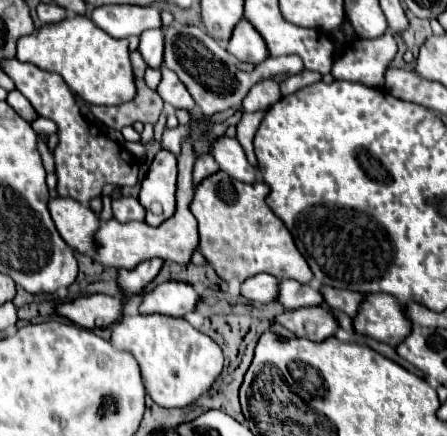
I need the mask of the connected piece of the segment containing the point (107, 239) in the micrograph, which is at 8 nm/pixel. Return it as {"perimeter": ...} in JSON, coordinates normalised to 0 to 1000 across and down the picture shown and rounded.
{"perimeter":[[[441,252],[427,257],[427,312],[423,321],[409,330],[409,344],[400,353],[400,408],[396,408],[396,482],[383,500],[374,500],[360,518],[329,518],[329,509],[280,509],[271,514],[266,505],[248,500],[239,509],[226,509],[217,537],[213,537],[213,560],[217,560],[217,573],[213,573],[213,592],[217,601],[226,601],[230,610],[244,610],[244,615],[280,615],[280,619],[293,619],[302,615],[311,601],[320,596],[333,596],[333,592],[365,592],[365,596],[387,596],[387,601],[400,601],[400,606],[414,606],[427,596],[427,578],[441,573],[441,560],[445,560],[445,537],[441,537],[441,509],[436,509],[436,495],[423,486],[423,468],[427,468],[427,454],[432,454],[432,413],[427,413],[427,390],[432,390],[432,372],[436,372],[436,353],[432,353],[432,326],[436,317],[468,298],[472,289],[468,284],[441,284]]]}

